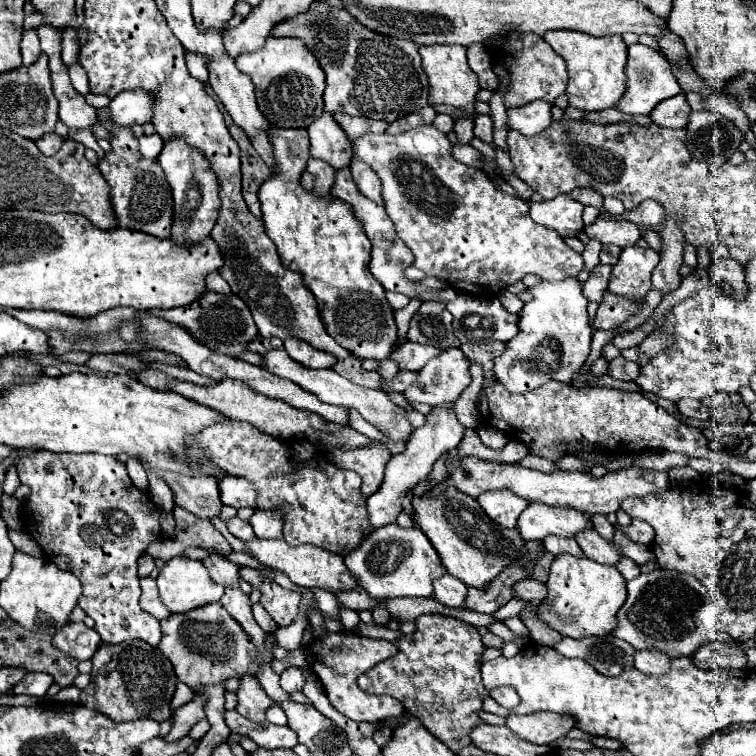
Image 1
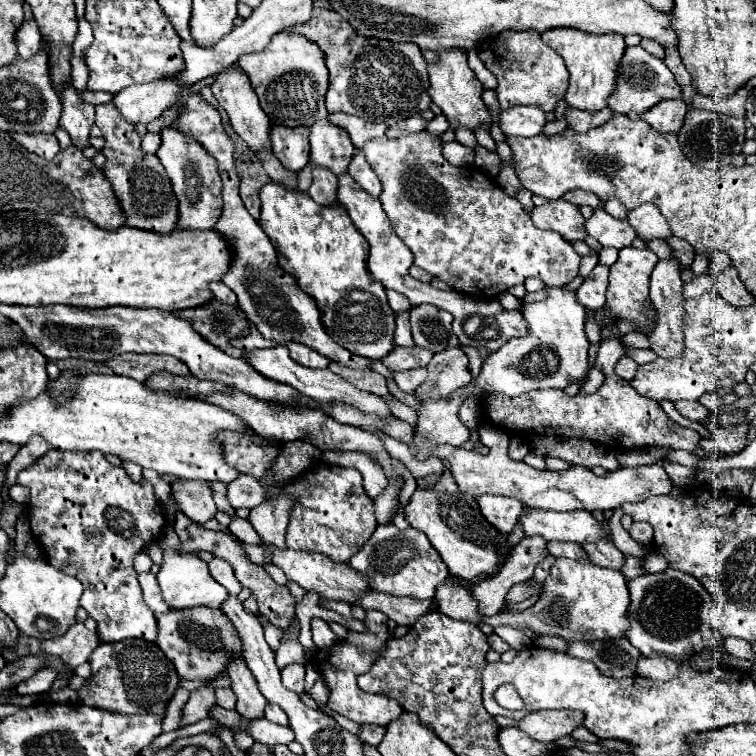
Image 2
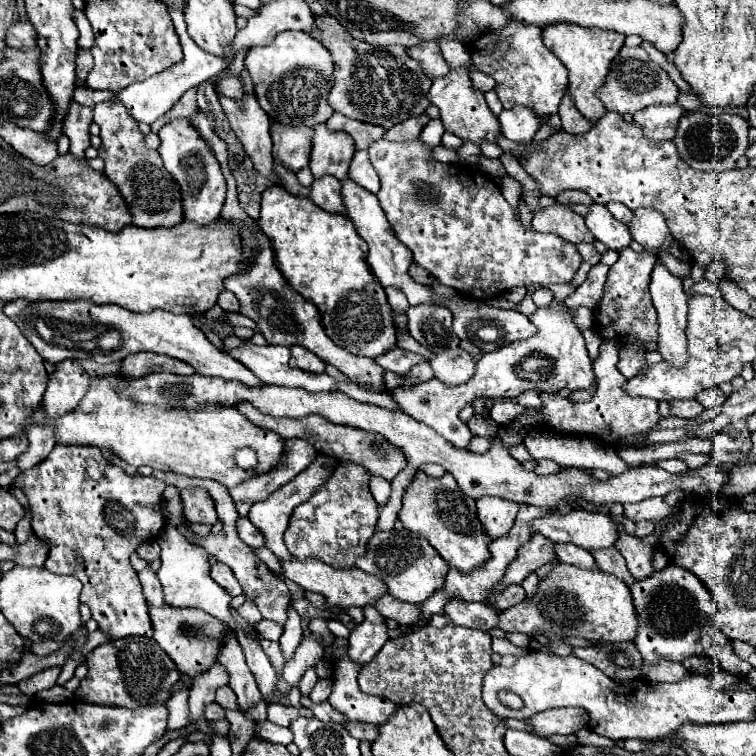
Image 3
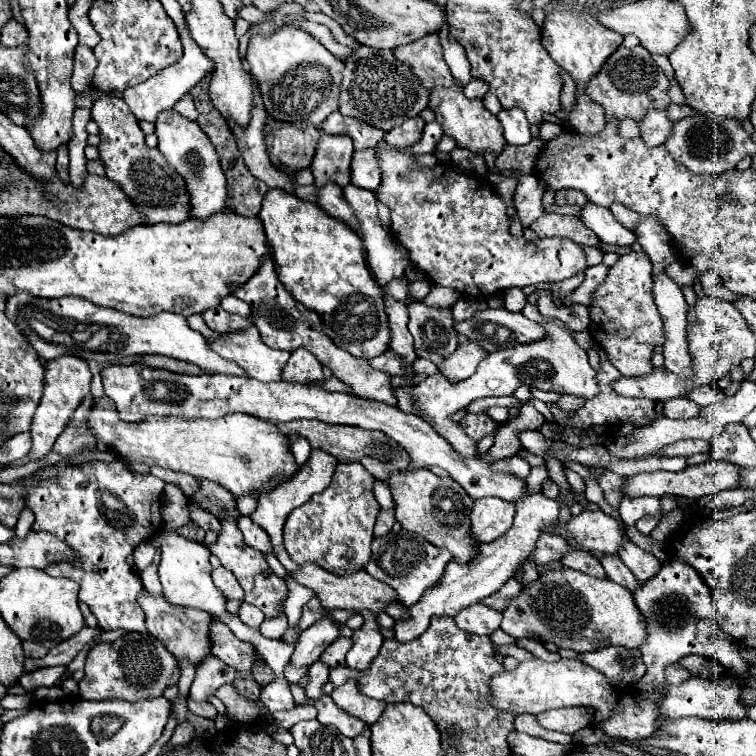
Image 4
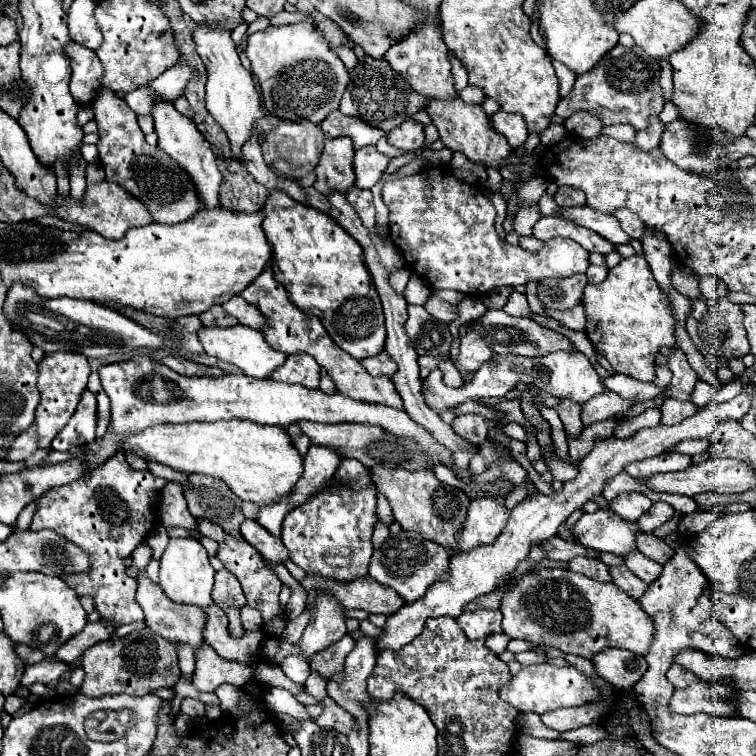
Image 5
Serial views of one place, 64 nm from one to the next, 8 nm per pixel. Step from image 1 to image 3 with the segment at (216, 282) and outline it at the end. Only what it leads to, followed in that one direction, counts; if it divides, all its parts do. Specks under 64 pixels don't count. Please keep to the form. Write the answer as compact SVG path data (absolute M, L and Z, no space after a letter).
M222 290L222 292L220 292L218 304L220 304L224 310L228 310L228 312L238 312L238 310L240 310L240 304L238 304L236 296L234 296L232 292L228 292L228 290Z

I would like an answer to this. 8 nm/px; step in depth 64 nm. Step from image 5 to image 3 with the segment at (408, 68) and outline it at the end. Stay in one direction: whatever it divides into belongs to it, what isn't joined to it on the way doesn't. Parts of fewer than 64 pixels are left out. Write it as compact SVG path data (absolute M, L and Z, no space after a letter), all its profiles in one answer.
M428 40L428 42L420 44L420 46L408 48L408 54L420 62L424 74L430 76L430 78L434 78L434 76L444 76L444 74L448 72L448 64L446 64L446 60L442 58L440 46L438 46L434 40Z

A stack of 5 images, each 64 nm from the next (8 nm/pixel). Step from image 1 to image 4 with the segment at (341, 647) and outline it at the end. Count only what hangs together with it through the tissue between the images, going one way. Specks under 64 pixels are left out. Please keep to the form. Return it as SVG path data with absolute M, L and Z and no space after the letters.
M346 680L346 684L336 686L336 690L330 694L334 704L340 706L344 712L360 718L366 724L376 724L380 714L384 714L386 702L372 700L370 696L360 694L356 680Z

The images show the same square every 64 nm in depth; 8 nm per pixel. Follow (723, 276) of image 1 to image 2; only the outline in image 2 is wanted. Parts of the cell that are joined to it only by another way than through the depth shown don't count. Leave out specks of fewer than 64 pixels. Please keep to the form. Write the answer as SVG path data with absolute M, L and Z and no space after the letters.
M732 264L714 278L718 292L724 296L724 300L728 300L730 304L738 306L738 308L746 308L754 302L754 296L744 288L744 282L740 280L736 268L732 268Z

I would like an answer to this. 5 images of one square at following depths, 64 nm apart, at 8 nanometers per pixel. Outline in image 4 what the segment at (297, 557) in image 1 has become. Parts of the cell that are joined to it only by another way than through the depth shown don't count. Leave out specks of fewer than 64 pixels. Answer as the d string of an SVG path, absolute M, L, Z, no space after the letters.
M308 562L308 564L298 566L298 570L292 572L290 576L298 584L302 584L306 588L312 588L318 594L318 598L322 600L322 606L330 608L330 610L334 610L334 608L346 608L346 610L364 610L364 608L368 608L372 612L380 612L380 610L384 610L384 606L388 602L396 600L396 592L388 584L368 576L368 572L364 572L364 570L356 570L352 574L342 574L340 576L340 574L328 572L324 568L318 568L318 564L314 564L314 562Z

